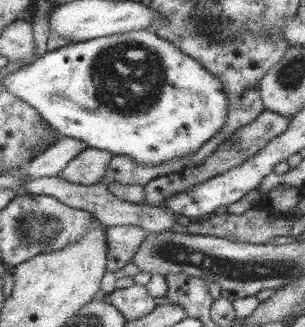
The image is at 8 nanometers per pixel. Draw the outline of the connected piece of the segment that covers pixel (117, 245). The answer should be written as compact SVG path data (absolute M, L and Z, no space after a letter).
M135 225L110 226L106 229L109 270L118 271L118 269L126 267L147 235L148 232L144 227Z

